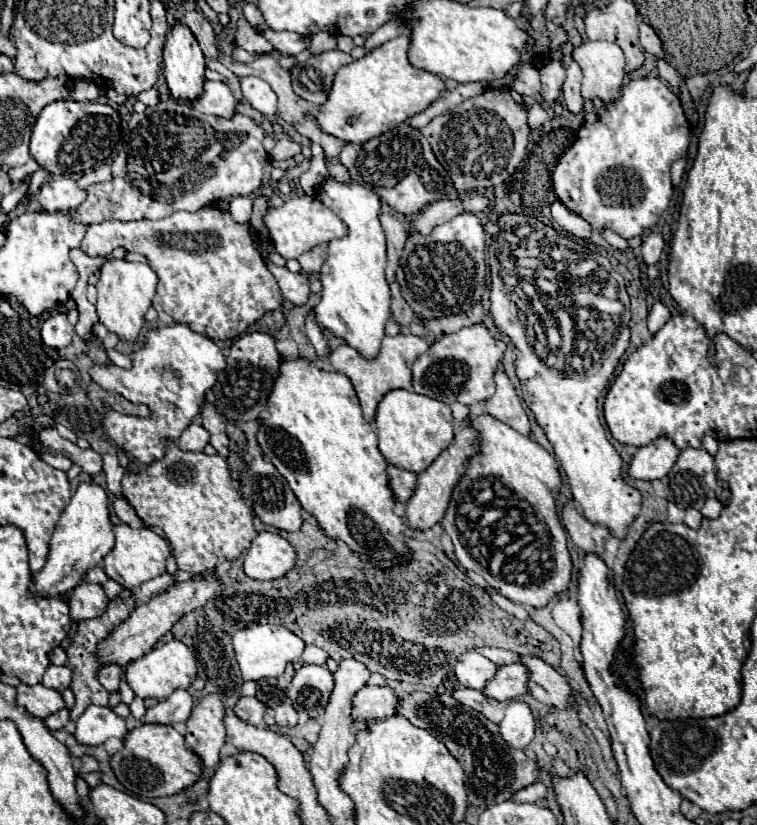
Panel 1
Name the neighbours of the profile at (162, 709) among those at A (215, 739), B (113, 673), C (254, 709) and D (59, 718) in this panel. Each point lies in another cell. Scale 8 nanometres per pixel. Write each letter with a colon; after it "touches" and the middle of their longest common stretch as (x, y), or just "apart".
A: touches (188, 716)
B: apart
C: apart
D: apart

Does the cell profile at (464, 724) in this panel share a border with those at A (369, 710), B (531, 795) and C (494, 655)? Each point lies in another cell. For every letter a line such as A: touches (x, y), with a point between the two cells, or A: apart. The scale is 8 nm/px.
A: touches (396, 704)
B: touches (522, 787)
C: apart

